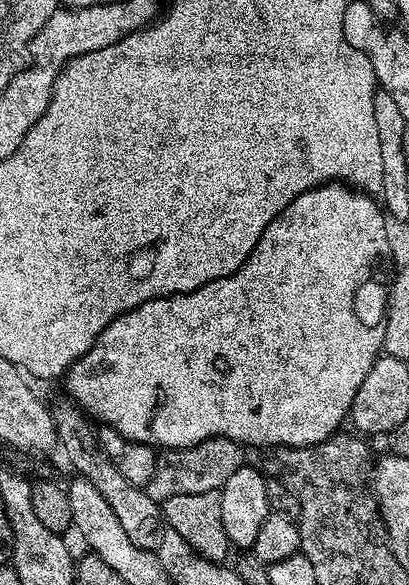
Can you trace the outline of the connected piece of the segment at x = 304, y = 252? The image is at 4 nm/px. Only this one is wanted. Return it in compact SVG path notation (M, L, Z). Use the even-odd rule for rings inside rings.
M340 182L321 184L307 190L284 208L263 230L255 250L247 258L238 272L222 280L211 282L184 296L170 296L160 300L148 300L131 311L115 318L99 334L99 338L75 361L63 376L65 388L74 404L92 418L98 425L119 430L128 440L138 440L161 450L195 446L212 436L231 438L242 446L254 444L260 450L279 446L311 446L338 431L341 423L346 423L355 394L363 386L371 366L382 355L385 346L385 307L389 305L389 290L386 281L381 281L381 259L389 252L389 228L385 225L386 213L372 195Z

